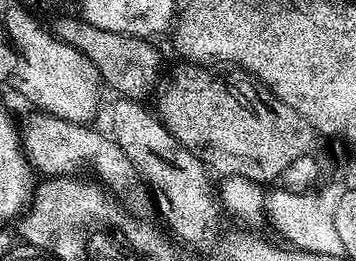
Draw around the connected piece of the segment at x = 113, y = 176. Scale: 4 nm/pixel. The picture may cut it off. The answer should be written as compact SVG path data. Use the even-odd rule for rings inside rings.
M29 110L24 120L19 120L20 147L32 166L33 172L41 176L75 176L77 173L91 173L99 180L119 189L123 183L134 179L132 162L116 144L111 134L95 131L95 126L71 123L62 117L54 117L45 111Z

